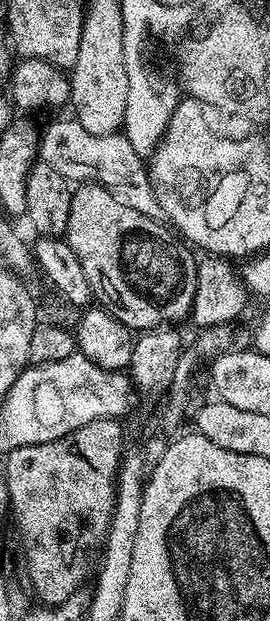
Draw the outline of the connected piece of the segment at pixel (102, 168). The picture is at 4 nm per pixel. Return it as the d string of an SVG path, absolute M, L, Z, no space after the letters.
M74 118L53 121L40 132L38 158L71 183L98 183L132 210L161 224L168 222L166 212L154 194L146 160L135 151L122 132L97 136L84 130L83 125Z

